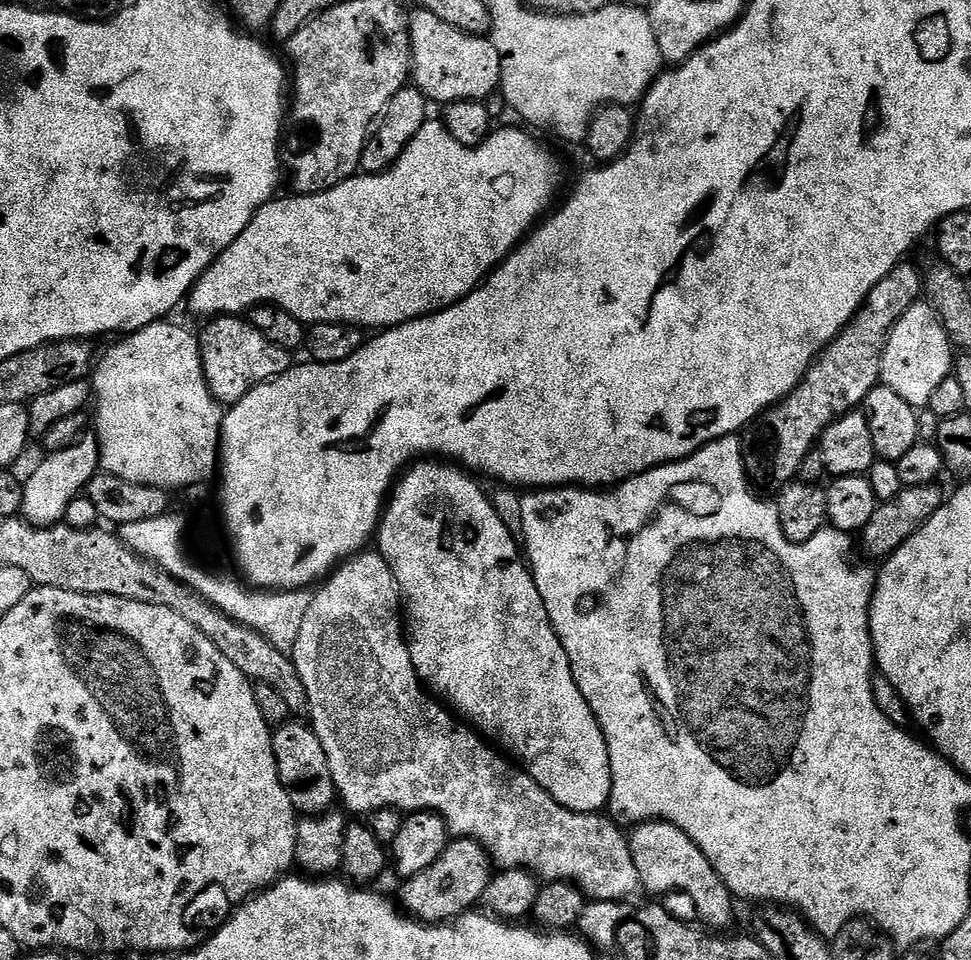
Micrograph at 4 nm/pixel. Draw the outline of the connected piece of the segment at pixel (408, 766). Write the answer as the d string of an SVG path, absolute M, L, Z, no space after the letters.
M366 550L359 556L345 561L339 570L331 575L327 583L315 589L310 606L306 610L306 618L302 622L302 634L298 634L298 642L292 647L290 655L296 664L298 674L302 678L302 684L306 686L308 709L310 717L312 716L310 727L312 731L318 734L318 738L326 750L326 758L330 766L330 774L336 783L336 791L342 804L344 800L345 806L343 805L343 807L349 813L352 811L371 814L377 812L379 808L398 808L404 814L436 812L447 822L449 833L453 837L471 838L478 841L488 851L489 856L492 857L492 863L497 869L523 868L524 871L531 872L533 876L544 882L569 880L570 883L581 888L589 901L619 900L628 902L635 897L632 895L636 891L641 891L642 885L638 866L634 864L632 845L625 829L615 819L595 812L575 812L569 808L563 808L527 770L520 766L515 768L506 757L499 756L495 752L497 749L479 731L473 730L463 719L453 715L443 703L437 702L429 695L420 675L414 670L414 662L408 649L406 624L402 619L400 587L390 570L390 566L384 561L384 557L380 555L379 551Z

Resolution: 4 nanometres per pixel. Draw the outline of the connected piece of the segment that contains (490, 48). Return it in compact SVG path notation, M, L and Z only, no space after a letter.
M416 8L413 13L408 22L408 33L412 39L413 69L410 76L415 87L420 88L429 101L436 103L437 100L437 105L440 106L453 104L459 100L487 101L500 87L500 55L491 39L466 34L450 26L450 22L442 22L438 14L430 14L430 10L425 8Z

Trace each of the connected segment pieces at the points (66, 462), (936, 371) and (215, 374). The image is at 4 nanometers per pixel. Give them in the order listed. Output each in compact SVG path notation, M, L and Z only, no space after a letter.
M88 434L75 442L55 449L53 456L48 456L32 473L26 476L26 519L36 528L51 528L61 523L67 517L68 507L87 489L88 484L101 471L100 467L100 441L95 435Z
M917 302L902 318L893 326L888 335L888 345L884 348L882 358L883 387L894 390L894 394L902 394L906 402L910 402L913 408L924 410L928 408L930 398L934 398L934 390L942 386L942 382L954 368L954 345L948 339L940 319L935 310L927 302Z
M217 316L209 319L204 333L199 333L200 357L204 367L205 380L212 396L220 405L231 406L238 403L250 390L260 384L266 384L275 376L293 367L293 353L285 348L274 346L247 319L240 316Z

